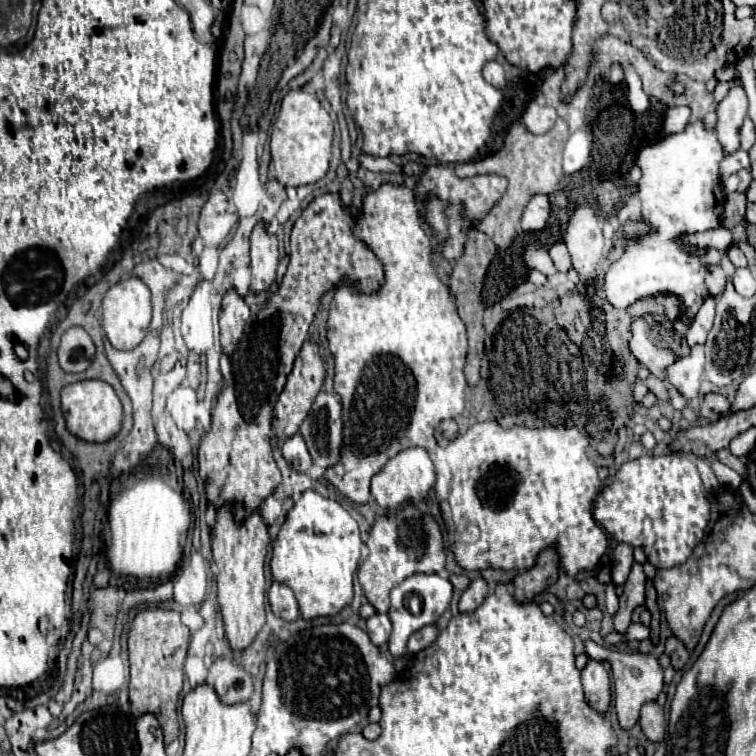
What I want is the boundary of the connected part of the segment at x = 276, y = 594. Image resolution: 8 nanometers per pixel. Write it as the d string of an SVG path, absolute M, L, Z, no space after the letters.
M273 581L271 589L269 589L269 603L271 603L273 613L285 621L295 621L299 617L299 607L295 601L295 595L283 583Z

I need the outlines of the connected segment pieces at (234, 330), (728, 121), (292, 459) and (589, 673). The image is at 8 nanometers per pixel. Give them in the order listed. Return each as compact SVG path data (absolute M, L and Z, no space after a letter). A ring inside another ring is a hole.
M233 289L227 291L227 295L223 297L221 315L219 315L221 347L223 347L225 355L231 355L237 349L239 339L241 339L249 321L251 321L249 307L245 305L243 297L237 295Z
M731 87L729 95L717 107L717 139L723 147L723 155L731 155L739 149L739 129L747 115L747 95L743 87Z
M293 435L291 439L283 441L281 453L283 453L285 461L295 471L307 471L311 467L311 457L309 457L309 451L307 451L307 445L305 445L303 437L299 437L299 435Z
M589 661L581 671L585 701L599 713L607 713L611 703L611 683L605 667L599 661Z

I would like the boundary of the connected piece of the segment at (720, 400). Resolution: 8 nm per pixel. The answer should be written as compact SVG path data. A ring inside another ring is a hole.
M709 393L709 395L705 395L699 413L707 423L715 423L717 419L731 413L731 401L727 397L723 397L723 395Z

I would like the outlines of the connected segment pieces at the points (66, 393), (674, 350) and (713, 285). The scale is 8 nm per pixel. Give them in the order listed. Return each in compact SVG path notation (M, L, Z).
M85 379L85 381L67 385L61 393L61 405L67 419L67 429L79 439L85 439L91 443L103 443L103 441L113 439L121 429L123 405L115 389L101 379Z
M647 315L631 325L631 351L653 375L665 379L667 365L689 353L683 321L669 321L665 315Z
M715 265L709 267L709 271L707 271L707 291L711 295L717 297L723 291L723 281L727 281L725 271L721 267L715 267Z

